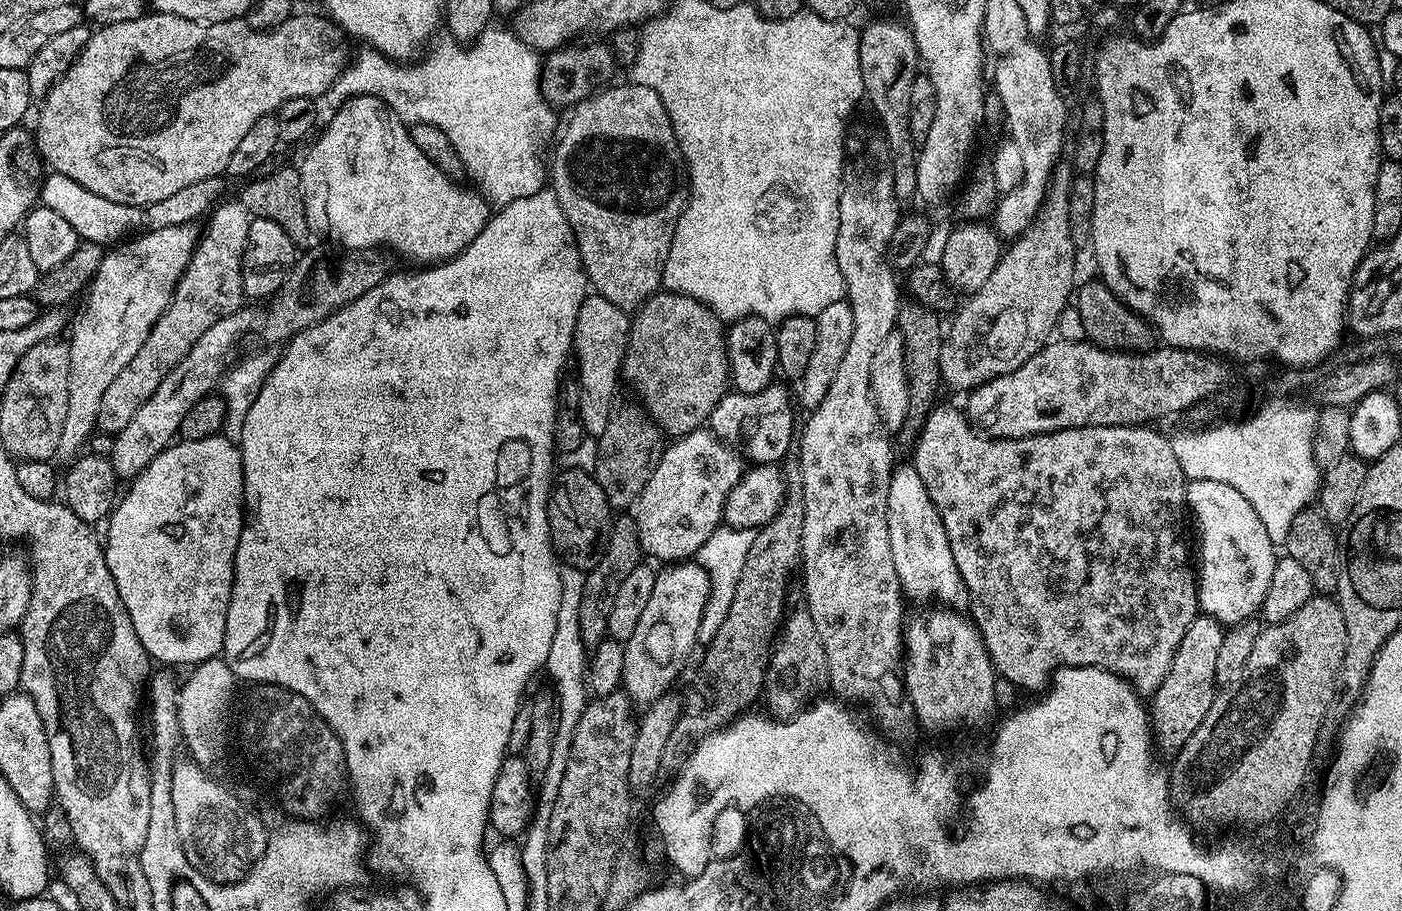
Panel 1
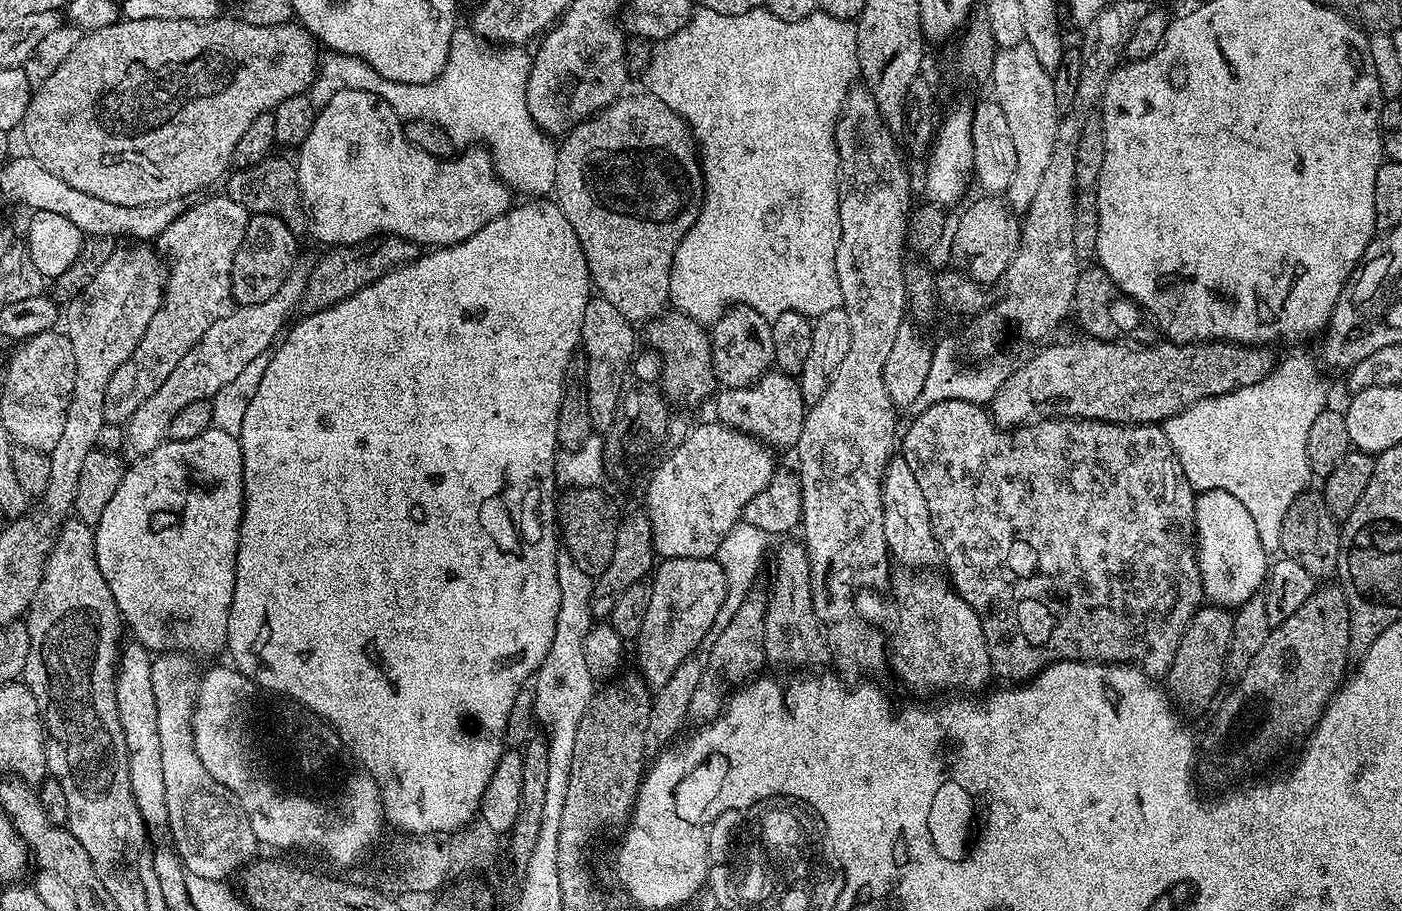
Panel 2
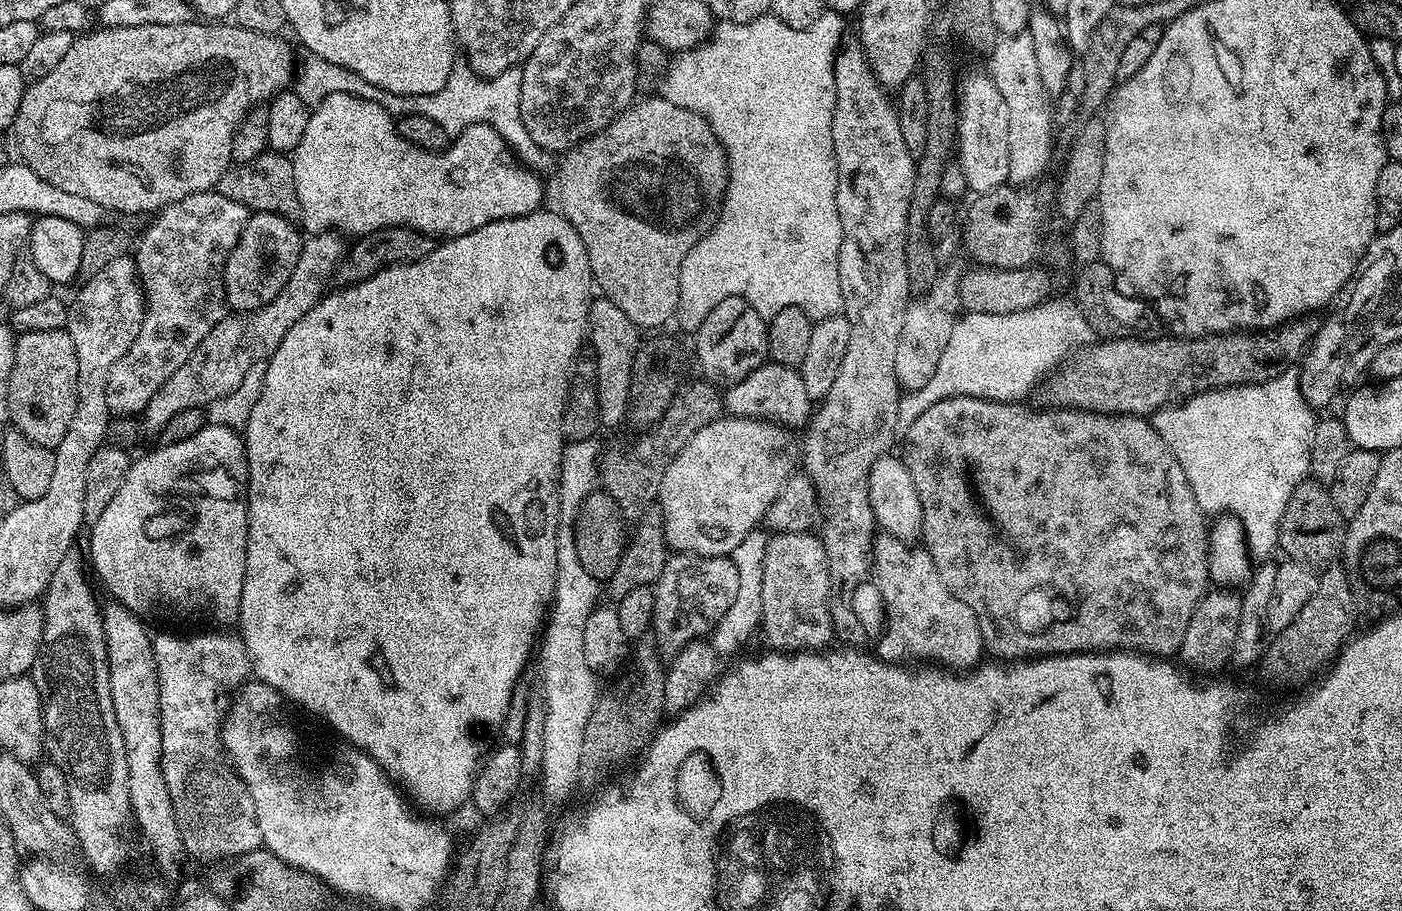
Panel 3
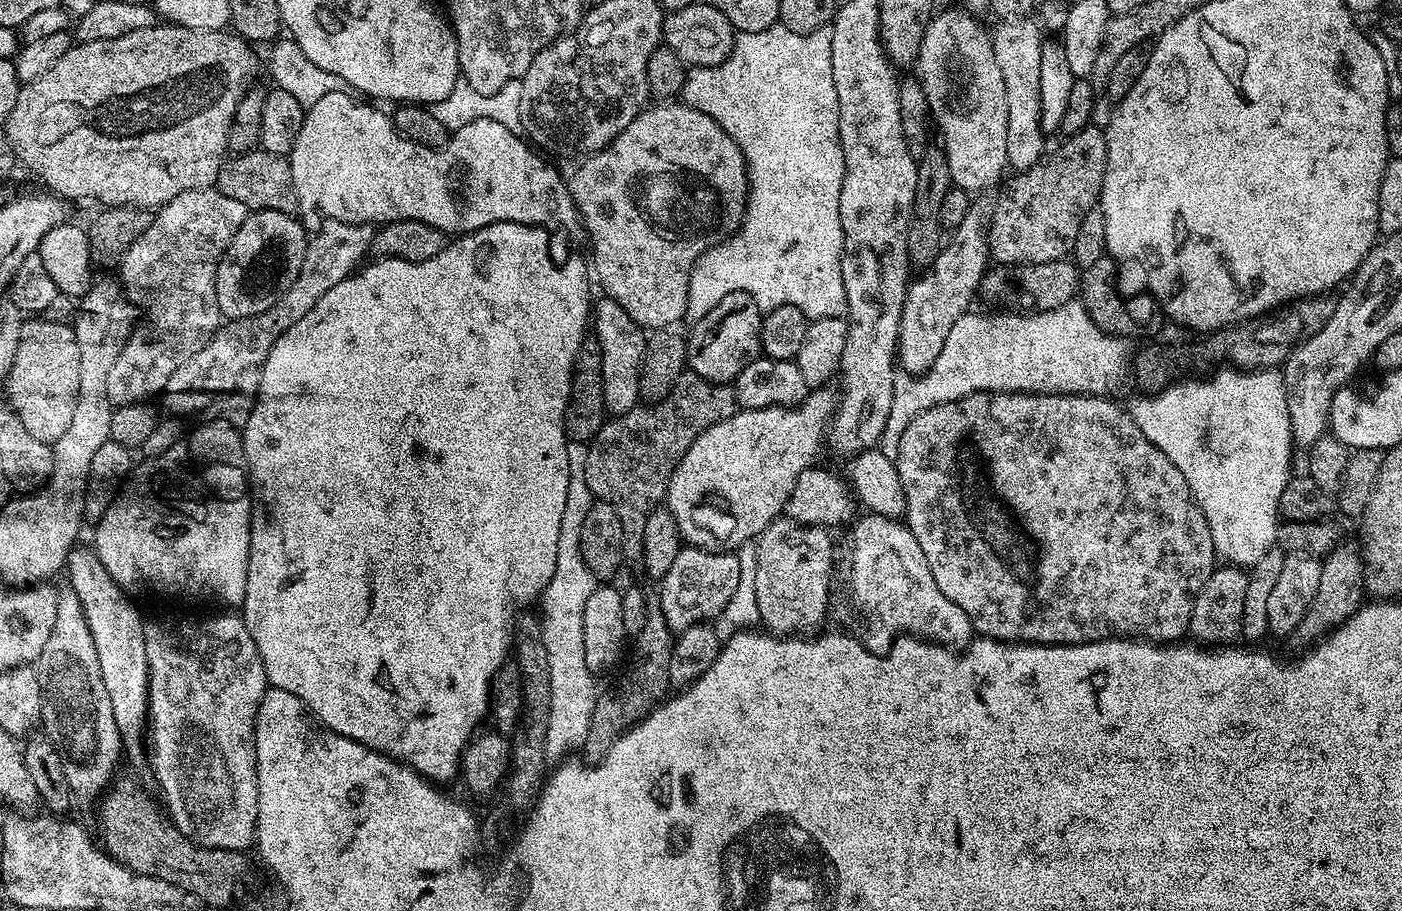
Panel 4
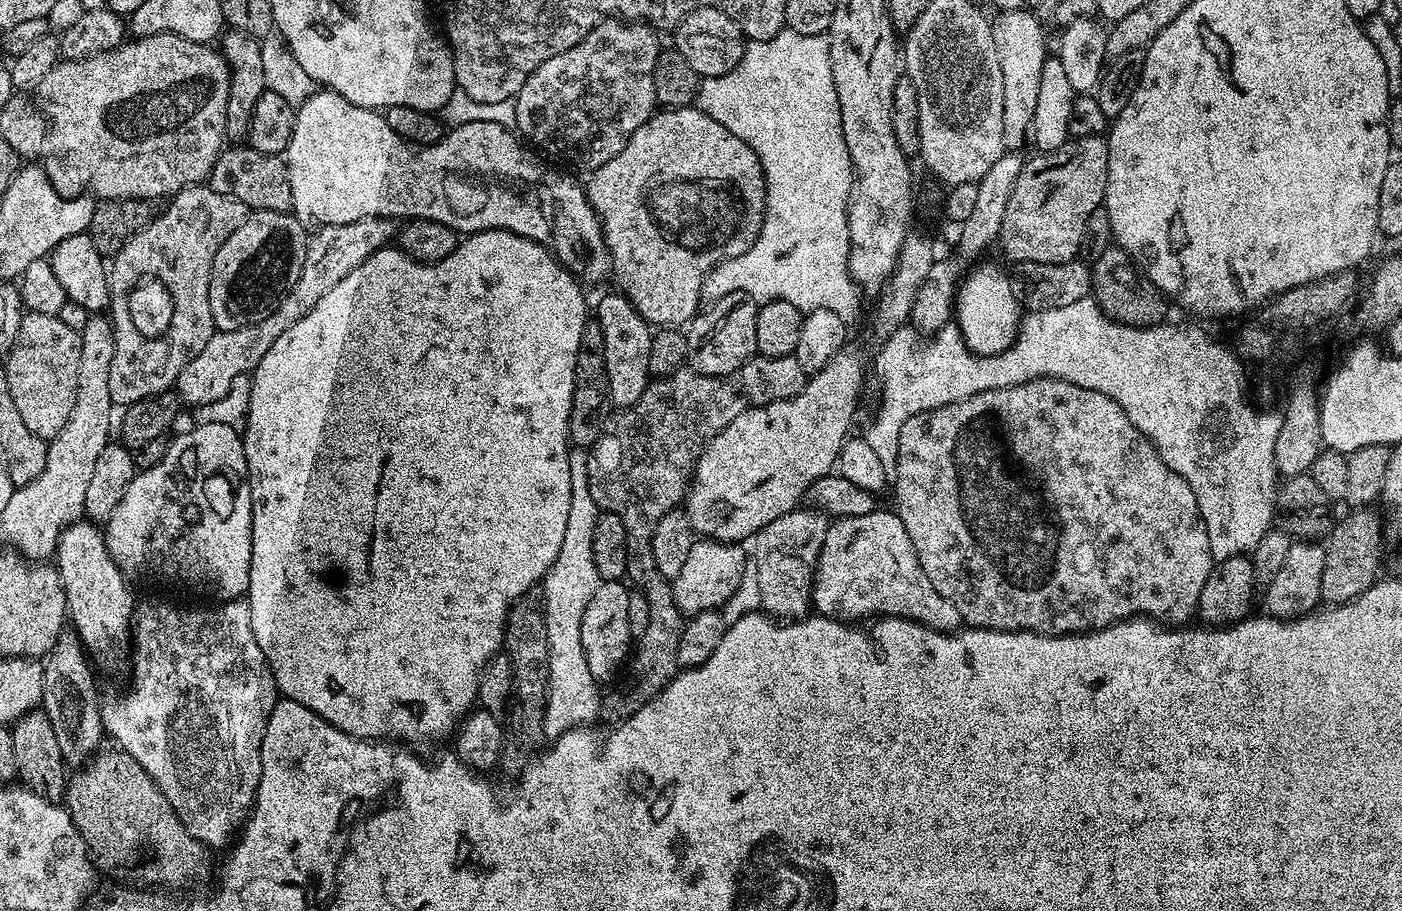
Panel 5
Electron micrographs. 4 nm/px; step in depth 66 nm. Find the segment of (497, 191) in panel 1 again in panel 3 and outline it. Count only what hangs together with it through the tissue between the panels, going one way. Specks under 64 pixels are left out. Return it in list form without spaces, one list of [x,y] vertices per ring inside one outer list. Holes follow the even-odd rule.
[[[311,54],[299,57],[294,69],[294,91],[302,102],[309,106],[321,104],[330,94],[350,94],[360,96],[363,100],[373,100],[374,103],[382,105],[393,117],[409,116],[410,113],[422,114],[430,118],[430,122],[438,122],[450,134],[458,134],[461,129],[467,128],[469,124],[489,124],[502,134],[508,147],[518,157],[521,164],[526,168],[541,170],[554,164],[554,156],[551,152],[545,152],[534,138],[526,130],[526,126],[520,121],[520,91],[522,90],[522,74],[519,67],[507,68],[502,74],[485,78],[476,75],[467,66],[457,66],[452,69],[450,78],[446,78],[446,86],[434,94],[425,96],[399,96],[393,92],[382,90],[378,86],[370,86],[358,74],[346,70],[342,66],[334,66],[334,62],[326,62],[326,58],[318,58]]]

